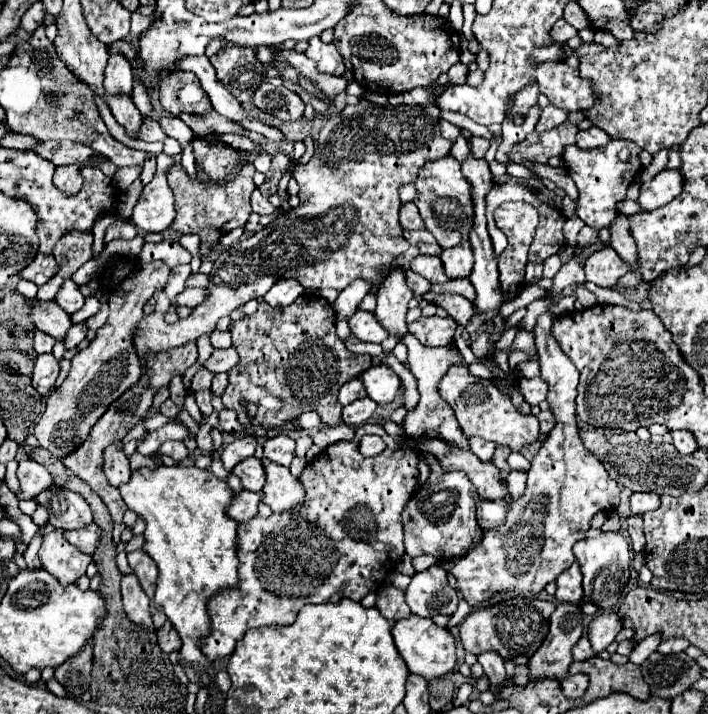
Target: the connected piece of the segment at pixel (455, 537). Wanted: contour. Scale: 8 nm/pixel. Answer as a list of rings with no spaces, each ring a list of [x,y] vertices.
[[[434,457],[428,461],[428,465],[430,465],[428,481],[410,497],[406,509],[402,511],[404,545],[410,557],[434,555],[444,563],[470,549],[474,539],[482,539],[482,531],[476,521],[478,493],[470,483],[470,479],[466,477],[466,473],[444,471]]]

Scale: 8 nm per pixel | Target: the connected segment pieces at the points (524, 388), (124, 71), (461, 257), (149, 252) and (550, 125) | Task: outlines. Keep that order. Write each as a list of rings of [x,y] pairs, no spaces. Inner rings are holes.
[[[522,377],[520,383],[518,383],[518,389],[520,389],[524,401],[528,401],[530,405],[538,405],[540,401],[546,399],[548,385],[546,385],[546,381],[542,377],[534,377],[534,379],[524,379]]]
[[[122,53],[110,55],[104,71],[106,93],[132,93],[132,67]]]
[[[470,243],[460,245],[458,249],[444,249],[440,255],[440,261],[444,265],[444,273],[450,279],[462,279],[472,273],[474,267],[474,255],[470,253]]]
[[[162,241],[158,245],[152,245],[152,243],[146,243],[142,247],[142,253],[140,253],[140,261],[142,263],[150,263],[150,261],[164,261],[168,263],[170,269],[174,269],[176,265],[180,263],[190,263],[192,261],[192,255],[176,241]]]
[[[548,105],[548,107],[542,111],[542,115],[540,115],[540,121],[538,121],[538,125],[536,125],[536,131],[538,131],[538,133],[544,133],[544,131],[548,131],[548,129],[554,129],[554,127],[562,125],[566,119],[568,119],[568,113],[566,113],[564,109],[558,109],[558,107],[554,107],[554,105]]]

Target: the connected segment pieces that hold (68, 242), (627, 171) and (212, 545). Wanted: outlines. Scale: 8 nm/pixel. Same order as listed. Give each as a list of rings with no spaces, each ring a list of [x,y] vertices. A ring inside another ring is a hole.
[[[70,231],[54,245],[52,255],[54,255],[60,271],[46,285],[38,287],[38,301],[54,299],[54,293],[62,287],[62,283],[68,277],[72,277],[72,273],[78,267],[82,267],[88,259],[92,259],[92,243],[94,243],[92,231],[86,231],[86,233]]]
[[[610,141],[608,145],[604,147],[598,147],[598,149],[578,149],[576,145],[570,145],[564,149],[564,163],[568,167],[568,173],[570,177],[574,179],[576,187],[578,187],[578,205],[576,205],[576,215],[596,230],[600,230],[603,227],[609,226],[610,223],[617,215],[616,205],[619,201],[622,201],[626,197],[626,189],[628,185],[636,179],[636,173],[640,171],[640,159],[638,159],[638,153],[642,149],[638,149],[638,145],[634,145],[632,141]],[[622,147],[628,147],[632,151],[630,155],[630,161],[628,163],[622,163],[618,159],[618,151]]]
[[[186,465],[136,469],[132,471],[130,481],[122,483],[118,489],[126,507],[146,523],[142,551],[148,553],[158,567],[156,595],[152,603],[166,613],[184,643],[180,659],[186,667],[188,679],[200,683],[200,677],[192,671],[194,661],[204,665],[214,677],[212,663],[198,649],[198,639],[210,633],[210,617],[206,613],[206,601],[210,595],[238,583],[238,523],[226,517],[226,505],[230,505],[234,495],[232,489],[208,469]]]

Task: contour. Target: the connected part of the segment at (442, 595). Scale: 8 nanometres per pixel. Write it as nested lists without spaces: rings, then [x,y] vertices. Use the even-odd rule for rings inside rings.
[[[440,565],[414,573],[404,593],[412,613],[420,617],[452,615],[458,605],[458,595],[450,587],[446,571]]]

